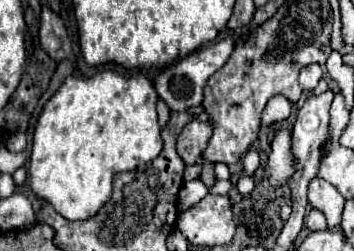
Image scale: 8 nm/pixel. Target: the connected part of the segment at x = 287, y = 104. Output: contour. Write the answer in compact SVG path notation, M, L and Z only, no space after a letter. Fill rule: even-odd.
M274 96L268 100L264 112L262 112L262 124L268 126L268 124L274 124L274 122L280 122L280 120L286 120L290 116L290 110L292 110L292 102L284 96Z

